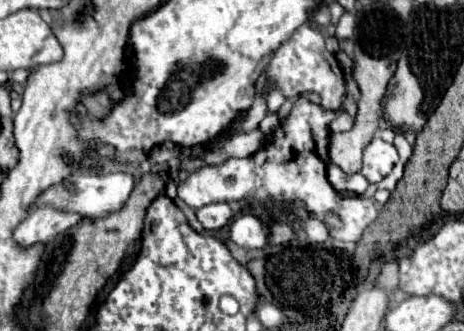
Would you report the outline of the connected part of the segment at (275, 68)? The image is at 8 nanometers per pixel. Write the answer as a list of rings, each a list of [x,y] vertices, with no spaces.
[[[305,23],[301,25],[273,55],[269,65],[265,67],[265,85],[267,89],[277,89],[285,95],[285,99],[295,99],[303,93],[317,93],[321,95],[321,107],[323,109],[337,109],[341,107],[343,95],[345,95],[345,79],[343,71],[339,67],[339,61],[333,53],[325,49],[325,37],[323,33]]]

